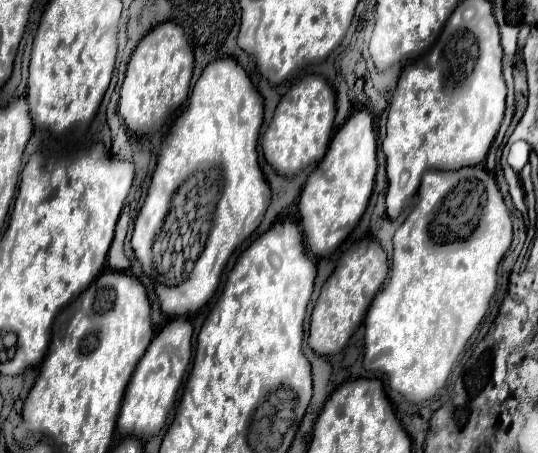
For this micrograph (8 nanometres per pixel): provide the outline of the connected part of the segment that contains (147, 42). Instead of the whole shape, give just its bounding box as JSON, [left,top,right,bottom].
[118,22,194,134]

